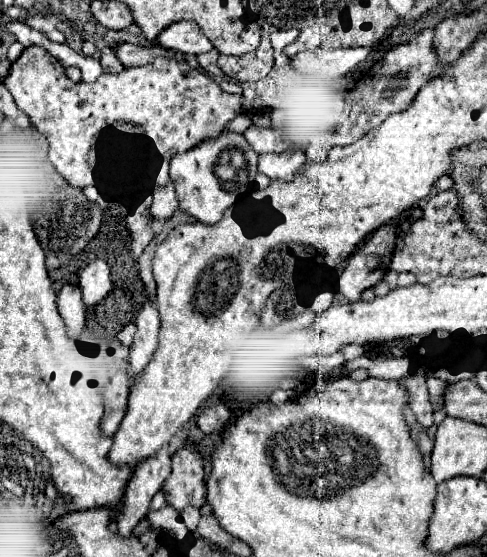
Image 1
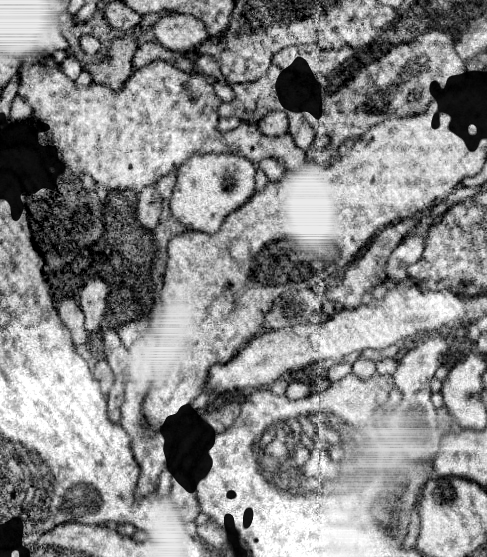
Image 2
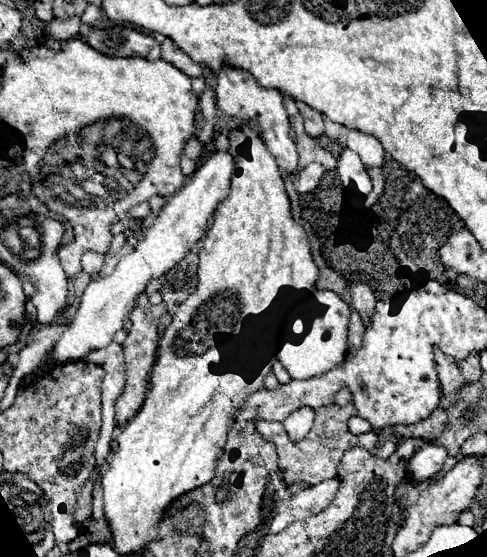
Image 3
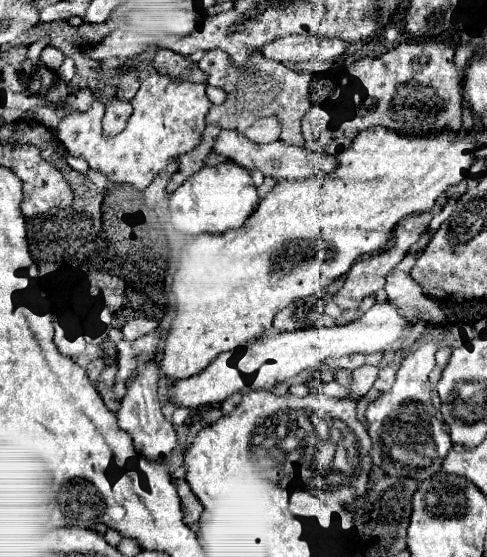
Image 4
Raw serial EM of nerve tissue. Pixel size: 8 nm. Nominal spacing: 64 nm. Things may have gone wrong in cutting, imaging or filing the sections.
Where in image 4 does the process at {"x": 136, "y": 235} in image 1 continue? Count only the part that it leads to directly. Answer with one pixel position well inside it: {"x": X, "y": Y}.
{"x": 153, "y": 194}

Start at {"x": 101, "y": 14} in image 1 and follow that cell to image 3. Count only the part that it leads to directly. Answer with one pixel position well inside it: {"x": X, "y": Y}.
{"x": 478, "y": 443}

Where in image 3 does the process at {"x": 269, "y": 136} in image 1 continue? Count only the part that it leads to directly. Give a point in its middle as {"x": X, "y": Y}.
{"x": 392, "y": 378}

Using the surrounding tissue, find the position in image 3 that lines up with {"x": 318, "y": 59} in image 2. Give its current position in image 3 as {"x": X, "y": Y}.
{"x": 292, "y": 505}

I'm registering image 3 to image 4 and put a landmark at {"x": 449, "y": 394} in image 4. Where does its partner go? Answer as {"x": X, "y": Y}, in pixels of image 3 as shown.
{"x": 8, "y": 285}

